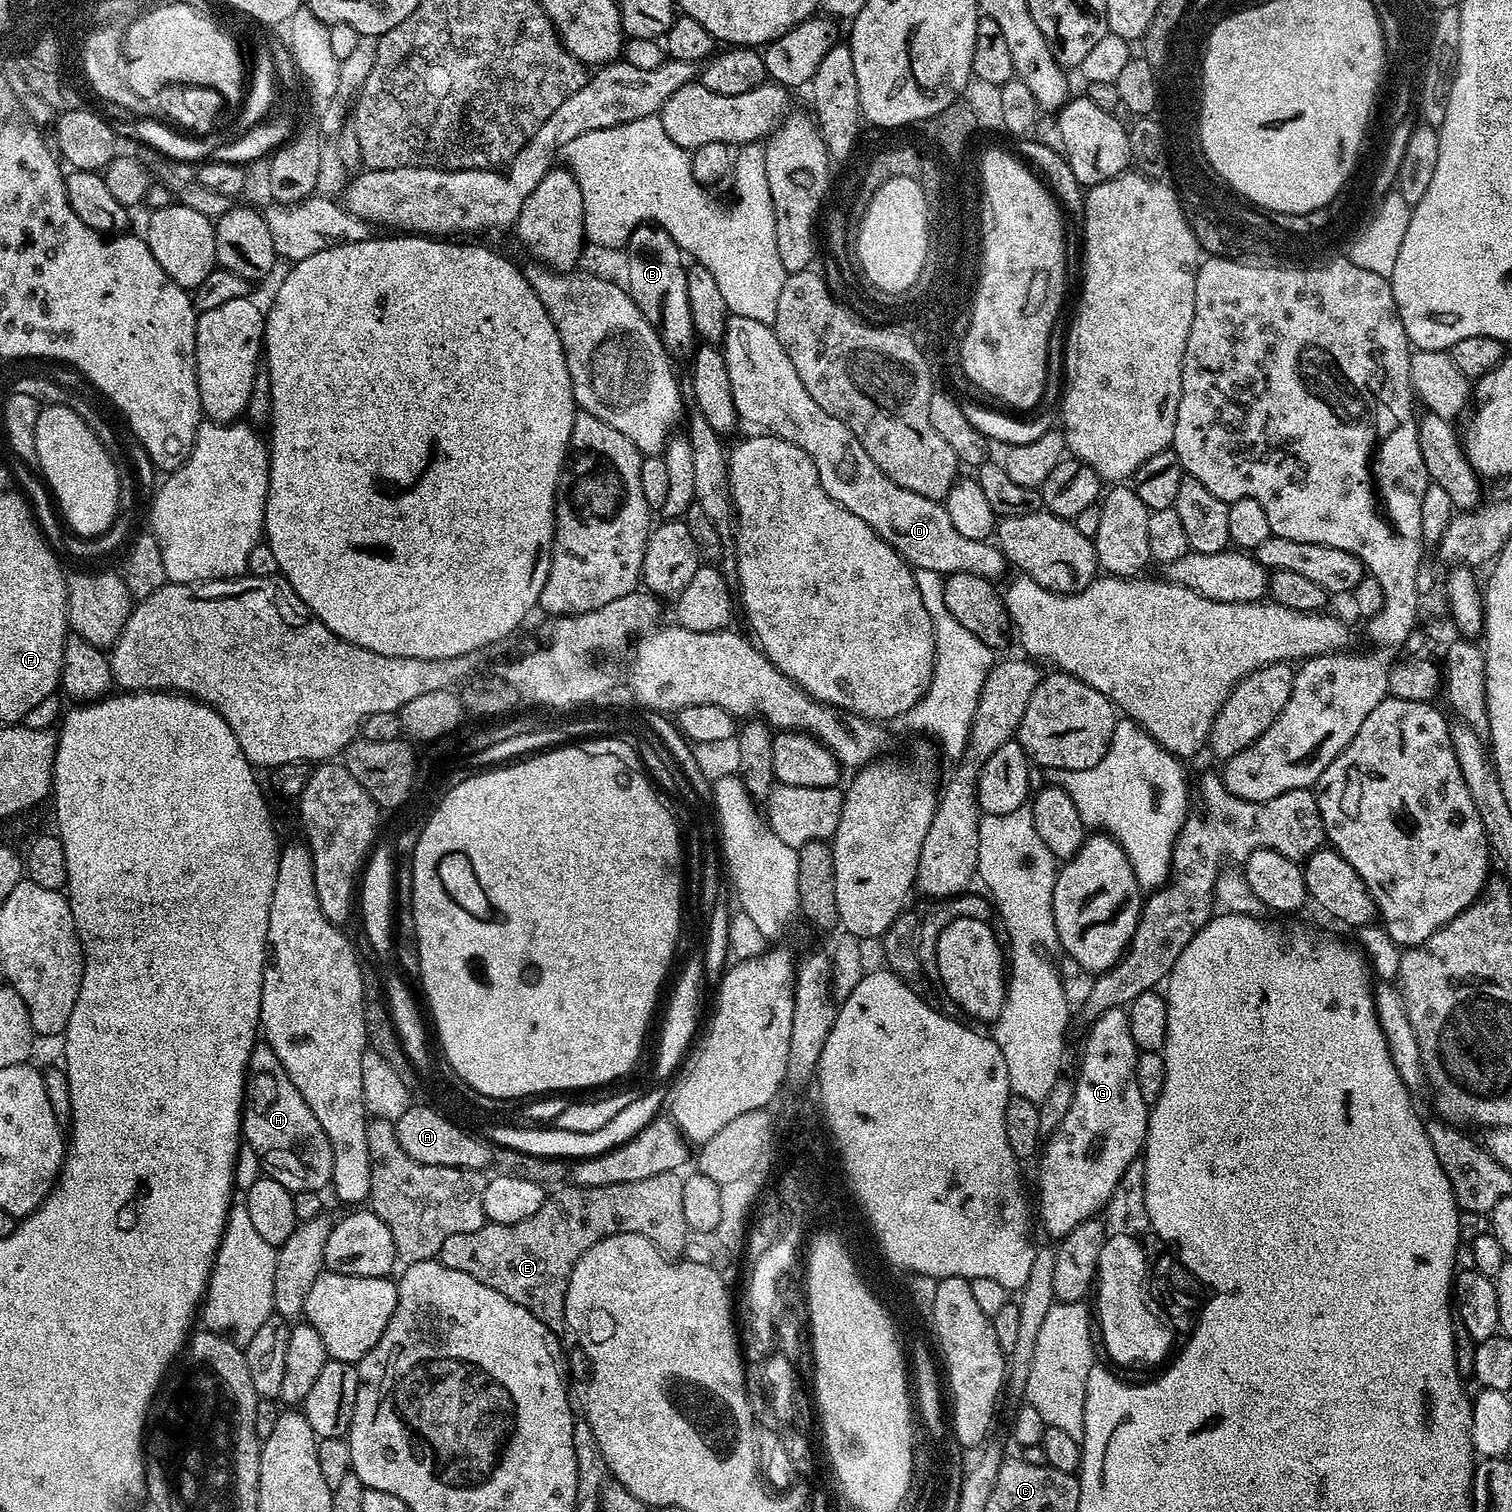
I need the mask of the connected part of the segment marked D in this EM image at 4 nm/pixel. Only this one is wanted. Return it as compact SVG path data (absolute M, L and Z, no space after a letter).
M729 315L722 341L722 351L726 358L726 374L730 374L730 394L734 394L736 415L741 421L749 424L749 429L777 436L802 450L814 462L814 470L818 470L818 478L822 482L822 490L834 498L850 514L858 514L866 526L870 526L896 552L899 552L913 569L921 568L938 572L941 576L953 576L955 572L965 572L981 576L993 582L999 581L1004 571L1009 571L1008 559L995 543L988 540L965 538L958 534L950 523L950 514L946 514L943 503L930 498L922 498L922 494L914 494L914 490L906 490L906 486L898 486L866 454L866 450L858 438L838 418L826 414L814 398L810 398L806 386L802 386L802 378L798 378L798 370L794 370L794 362L790 362L790 354L782 350L782 342L778 342L775 331L762 322L754 322L754 318L742 318Z

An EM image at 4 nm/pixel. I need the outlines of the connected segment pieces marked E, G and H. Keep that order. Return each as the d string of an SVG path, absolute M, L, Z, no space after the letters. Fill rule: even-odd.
M679 1171L654 1174L650 1178L642 1178L638 1182L622 1182L610 1186L567 1186L557 1196L549 1195L538 1214L530 1214L530 1218L522 1218L522 1222L513 1224L494 1224L485 1222L478 1230L470 1230L470 1234L450 1234L446 1242L442 1242L439 1254L441 1264L450 1266L450 1270L462 1270L462 1274L470 1274L470 1278L478 1278L482 1286L490 1286L498 1290L510 1302L518 1302L534 1318L538 1318L549 1333L565 1331L564 1315L566 1314L566 1290L570 1282L570 1274L576 1271L578 1258L607 1236L619 1232L633 1232L644 1236L665 1256L676 1258L683 1253L690 1239L690 1229L686 1222L686 1213L682 1207L682 1186L684 1176Z
M1124 1008L1106 1010L1097 1020L1091 1021L1089 1028L1092 1029L1088 1032L1084 1053L1080 1056L1080 1074L1074 1078L1074 1102L1070 1102L1066 1118L1062 1118L1059 1126L1043 1141L1038 1156L1040 1169L1036 1172L1036 1192L1040 1195L1040 1220L1045 1230L1055 1238L1068 1236L1070 1230L1082 1222L1103 1213L1118 1180L1126 1173L1126 1168L1143 1153L1144 1140L1148 1136L1150 1106L1138 1090L1138 1049L1134 1038L1130 1038L1127 1011Z
M263 1042L257 1043L248 1063L244 1102L242 1140L247 1147L254 1150L254 1154L258 1154L263 1171L272 1179L282 1182L282 1186L286 1186L291 1193L323 1193L332 1182L334 1158L330 1150L330 1138L326 1138L326 1130L322 1130L318 1118L314 1118L314 1110L306 1106L306 1098L298 1094L298 1086L290 1082L290 1074L286 1074L282 1062L278 1062L278 1054L274 1054L274 1050L270 1050L270 1046Z

